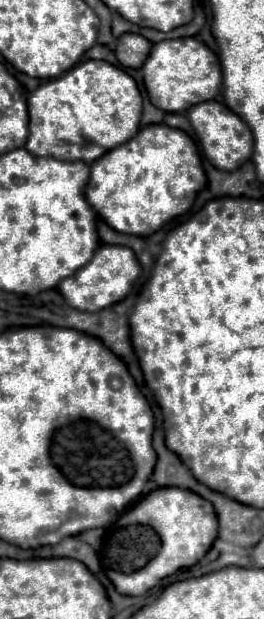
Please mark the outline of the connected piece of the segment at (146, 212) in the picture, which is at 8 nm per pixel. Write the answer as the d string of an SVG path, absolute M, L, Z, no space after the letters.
M158 123L142 127L136 137L110 149L102 159L92 163L86 199L112 229L148 237L170 219L184 215L204 185L206 175L192 137Z

